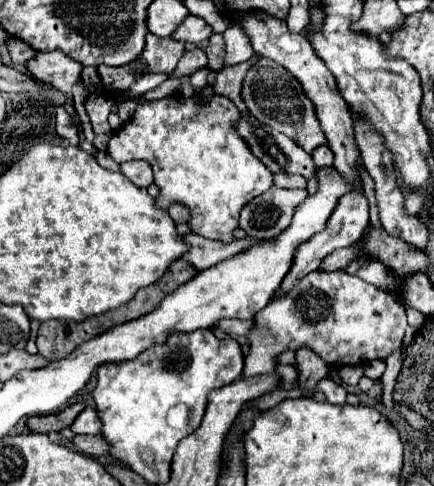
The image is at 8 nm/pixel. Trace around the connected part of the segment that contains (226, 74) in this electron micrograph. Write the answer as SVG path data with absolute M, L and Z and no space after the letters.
M250 61L248 63L238 63L238 65L226 65L224 69L216 71L216 81L212 85L214 93L228 97L238 107L240 113L248 113L248 107L244 105L242 95L240 95L242 77L244 77L248 67L250 67Z

